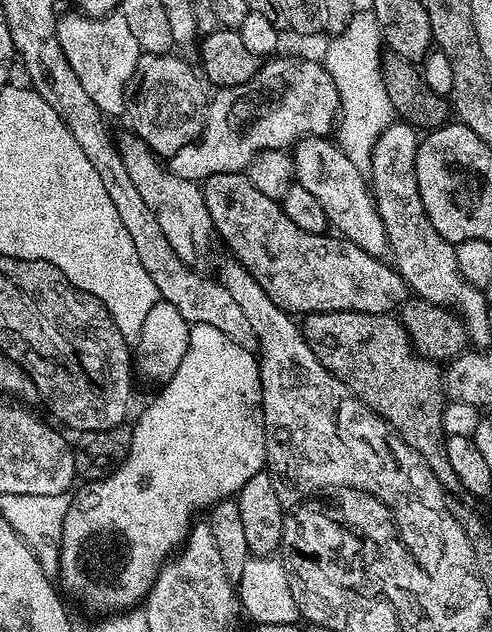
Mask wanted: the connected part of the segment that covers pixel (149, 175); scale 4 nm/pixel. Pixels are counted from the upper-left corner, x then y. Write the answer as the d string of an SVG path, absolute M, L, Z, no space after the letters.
M124 131L120 137L118 135L117 146L138 194L145 199L146 206L157 217L158 226L165 238L169 239L170 246L184 263L192 267L198 266L198 261L211 249L211 237L213 241L211 216L209 207L205 207L200 182L181 179L176 173L172 173L170 168L152 153L150 147L130 131Z

